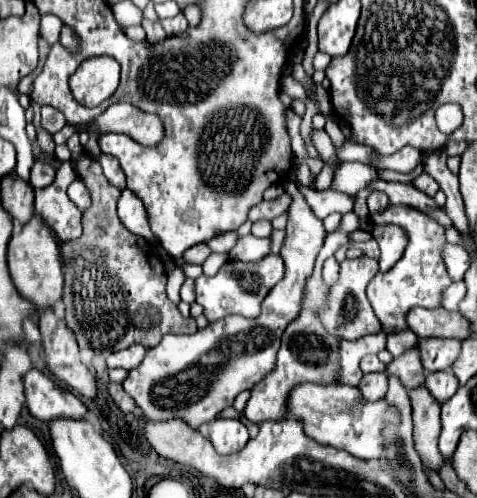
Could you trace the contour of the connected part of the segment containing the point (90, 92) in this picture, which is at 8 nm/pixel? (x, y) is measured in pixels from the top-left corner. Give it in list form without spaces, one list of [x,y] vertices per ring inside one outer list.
[[[109,56],[85,60],[69,78],[71,94],[83,106],[99,106],[111,98],[119,84],[119,64]]]

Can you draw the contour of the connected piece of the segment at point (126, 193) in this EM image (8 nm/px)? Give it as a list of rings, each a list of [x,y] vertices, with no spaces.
[[[125,188],[121,192],[119,204],[117,204],[117,216],[129,232],[143,236],[147,240],[153,240],[153,232],[149,228],[145,206],[141,204],[141,198],[135,192],[131,192],[129,188]]]

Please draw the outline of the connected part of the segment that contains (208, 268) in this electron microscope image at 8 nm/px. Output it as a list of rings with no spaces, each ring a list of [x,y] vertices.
[[[212,253],[202,265],[203,273],[206,276],[214,276],[227,261],[227,254]]]

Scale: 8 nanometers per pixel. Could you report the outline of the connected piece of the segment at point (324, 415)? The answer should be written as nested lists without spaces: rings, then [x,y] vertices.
[[[301,384],[289,392],[289,416],[303,422],[303,430],[307,436],[317,440],[325,446],[341,448],[357,458],[363,460],[379,460],[383,452],[383,440],[381,440],[381,424],[385,422],[397,422],[399,414],[393,406],[389,406],[385,400],[369,402],[361,400],[361,392],[353,386],[341,386],[341,384]]]

